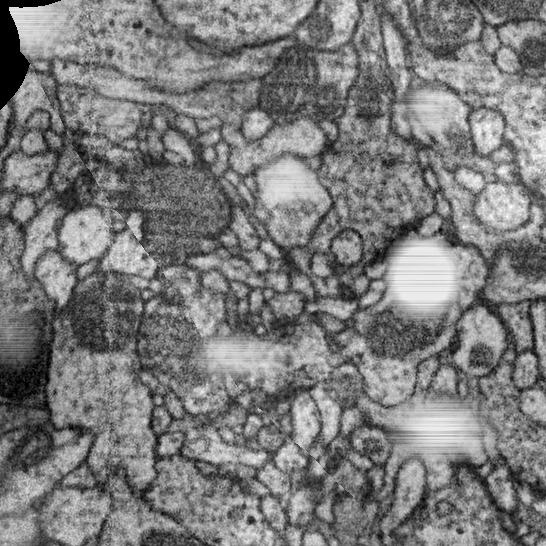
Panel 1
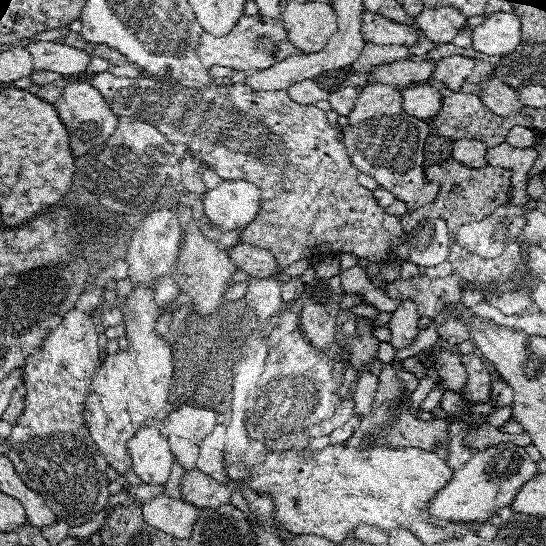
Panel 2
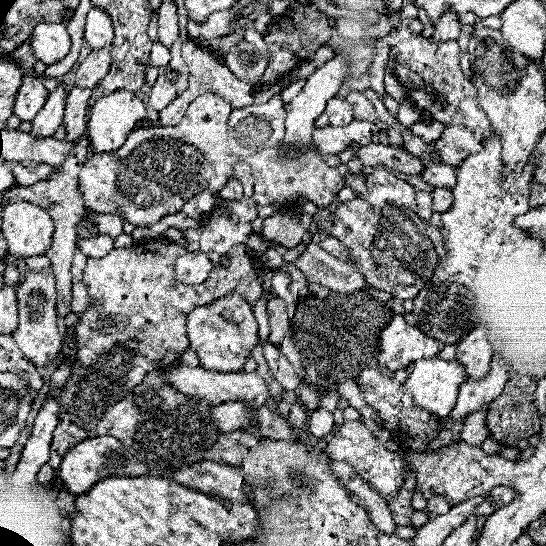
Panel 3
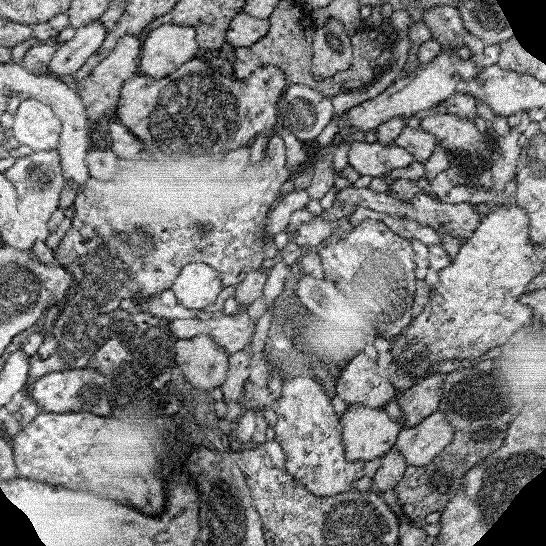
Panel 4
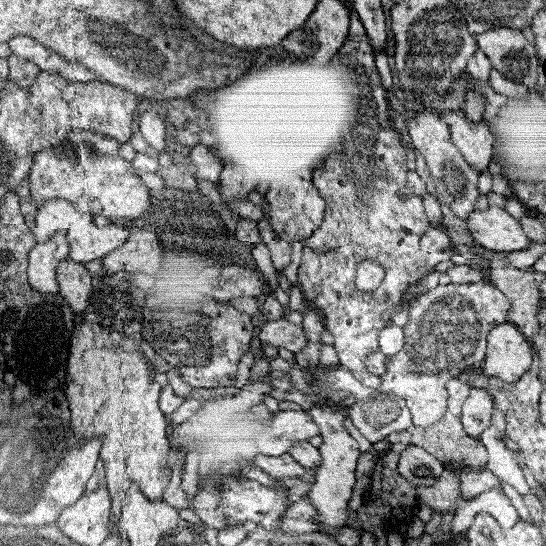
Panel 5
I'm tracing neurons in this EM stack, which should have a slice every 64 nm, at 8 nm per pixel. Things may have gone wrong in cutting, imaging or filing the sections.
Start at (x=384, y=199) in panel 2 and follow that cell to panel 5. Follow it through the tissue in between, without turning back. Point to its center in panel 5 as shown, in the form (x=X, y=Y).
(x=392, y=340)

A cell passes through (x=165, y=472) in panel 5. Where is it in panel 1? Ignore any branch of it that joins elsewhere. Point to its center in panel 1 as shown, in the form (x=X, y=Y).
(x=93, y=384)

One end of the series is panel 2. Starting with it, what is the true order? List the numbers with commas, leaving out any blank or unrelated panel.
2, 4, 5, 3, 1

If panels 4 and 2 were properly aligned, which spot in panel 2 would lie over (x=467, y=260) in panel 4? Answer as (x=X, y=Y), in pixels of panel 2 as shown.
(x=361, y=457)

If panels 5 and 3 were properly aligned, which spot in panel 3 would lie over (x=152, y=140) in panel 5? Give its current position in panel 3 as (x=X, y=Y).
(x=329, y=413)

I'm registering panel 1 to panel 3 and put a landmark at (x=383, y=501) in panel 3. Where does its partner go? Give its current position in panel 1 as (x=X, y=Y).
(x=65, y=83)

